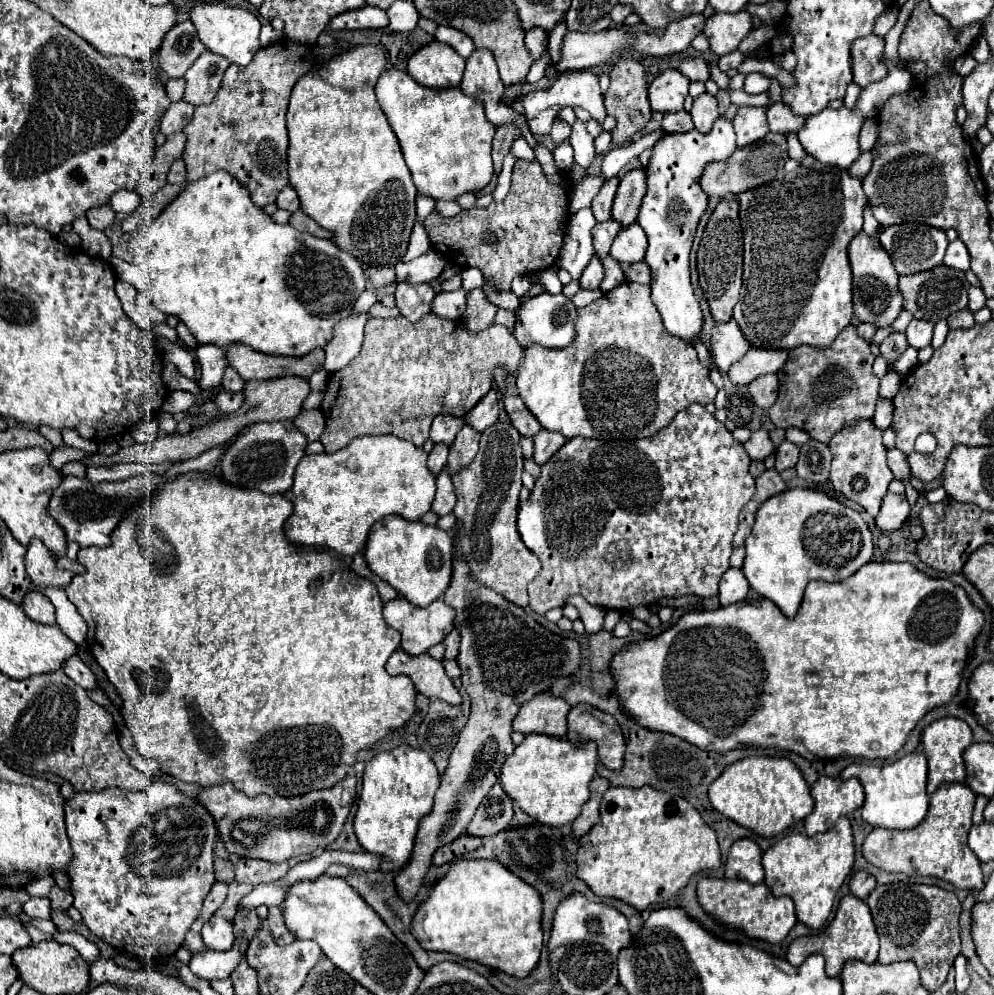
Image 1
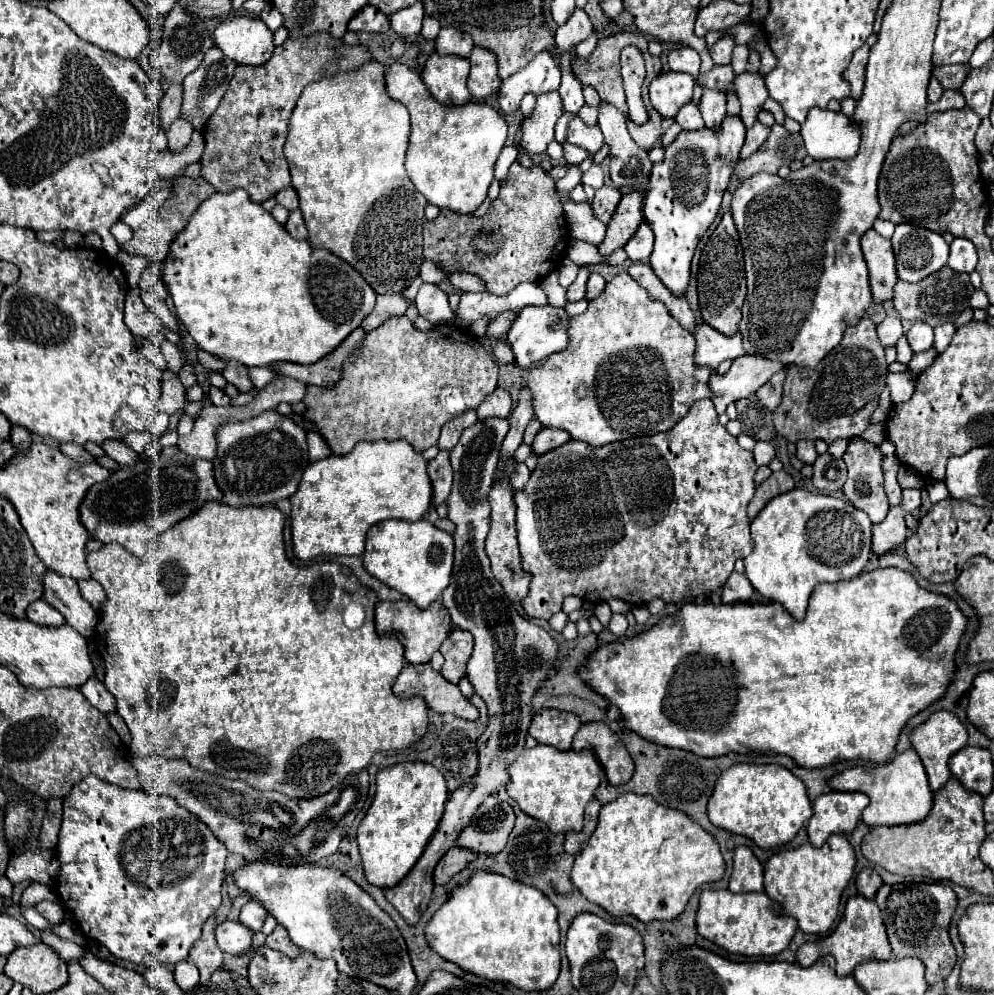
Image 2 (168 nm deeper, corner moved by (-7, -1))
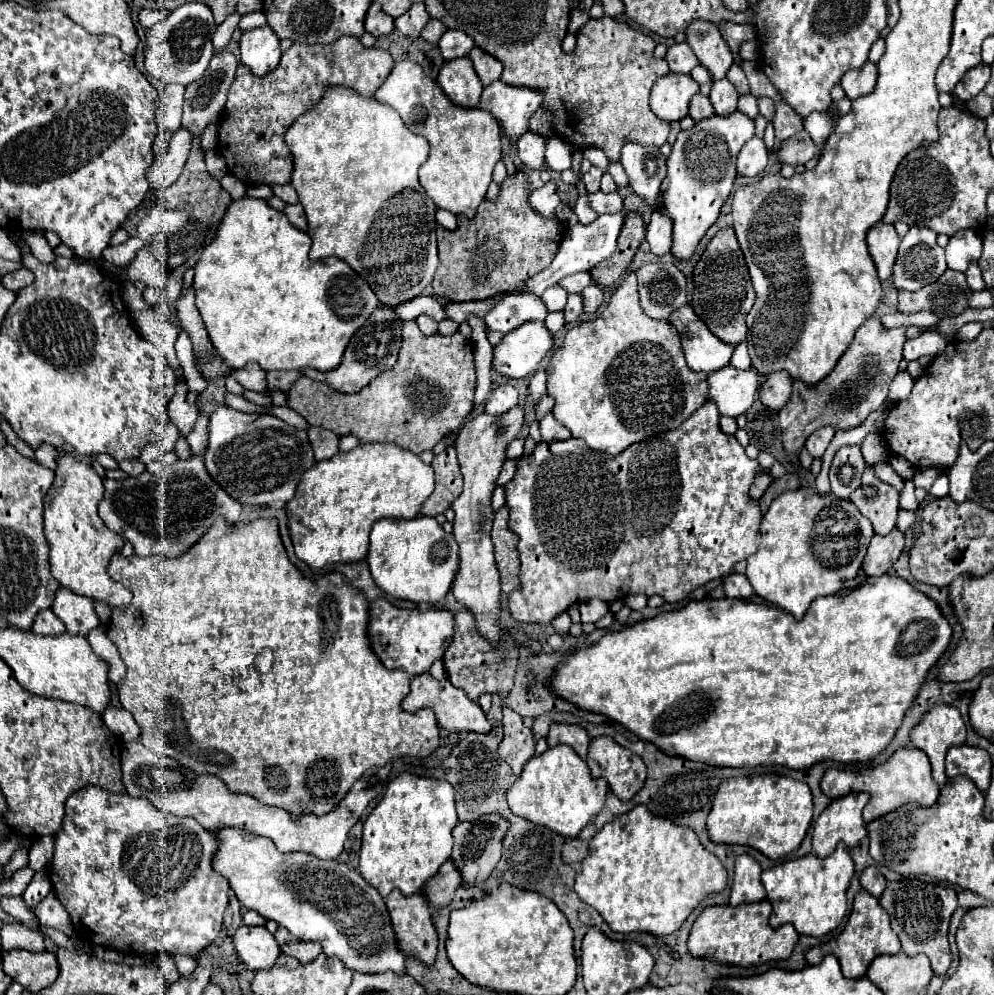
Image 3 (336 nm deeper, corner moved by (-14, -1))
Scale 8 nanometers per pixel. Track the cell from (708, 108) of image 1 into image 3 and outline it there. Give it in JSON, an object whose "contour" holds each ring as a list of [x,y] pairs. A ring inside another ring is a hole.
{"contour":[[[726,78],[716,80],[712,84],[710,102],[712,102],[718,116],[730,116],[736,110],[736,100],[738,100],[738,92]]]}

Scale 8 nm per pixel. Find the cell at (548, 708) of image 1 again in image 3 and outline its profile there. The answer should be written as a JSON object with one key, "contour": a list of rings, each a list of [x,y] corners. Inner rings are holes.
{"contour":[[[558,722],[550,724],[546,740],[548,740],[550,748],[556,746],[556,744],[568,744],[582,758],[586,758],[588,744],[590,744],[590,736],[582,726],[578,726],[578,724],[558,724]]]}

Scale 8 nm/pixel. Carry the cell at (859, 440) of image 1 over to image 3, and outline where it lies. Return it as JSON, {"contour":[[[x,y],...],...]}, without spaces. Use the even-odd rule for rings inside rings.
{"contour":[[[866,464],[862,484],[850,496],[862,516],[874,524],[876,534],[888,534],[896,526],[898,516],[898,492],[876,478],[874,466]]]}

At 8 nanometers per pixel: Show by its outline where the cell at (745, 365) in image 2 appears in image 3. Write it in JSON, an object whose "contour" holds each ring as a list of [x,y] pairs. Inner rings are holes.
{"contour":[[[724,366],[716,372],[712,372],[708,376],[708,382],[710,382],[710,400],[714,400],[718,404],[718,410],[720,410],[720,416],[740,416],[744,414],[754,398],[756,398],[756,392],[760,390],[762,382],[766,380],[766,374],[760,374],[756,368],[748,368],[748,370],[738,370],[734,366]]]}

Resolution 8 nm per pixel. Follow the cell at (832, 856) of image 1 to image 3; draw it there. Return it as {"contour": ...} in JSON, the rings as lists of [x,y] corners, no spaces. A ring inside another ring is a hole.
{"contour":[[[844,842],[828,858],[818,858],[816,854],[806,854],[796,860],[786,860],[770,870],[762,872],[762,884],[766,888],[766,898],[772,902],[770,926],[778,928],[786,922],[794,924],[798,934],[824,936],[836,930],[846,914],[846,890],[854,876],[854,860]]]}

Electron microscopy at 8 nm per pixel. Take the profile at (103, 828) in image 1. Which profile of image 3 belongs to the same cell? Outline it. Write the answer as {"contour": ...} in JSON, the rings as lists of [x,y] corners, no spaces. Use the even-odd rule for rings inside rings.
{"contour":[[[84,786],[66,802],[64,826],[54,836],[54,858],[48,874],[56,898],[70,914],[76,936],[84,942],[140,956],[198,956],[222,930],[222,916],[228,906],[228,878],[214,872],[212,866],[218,846],[218,838],[194,818],[164,814],[146,798]]]}

